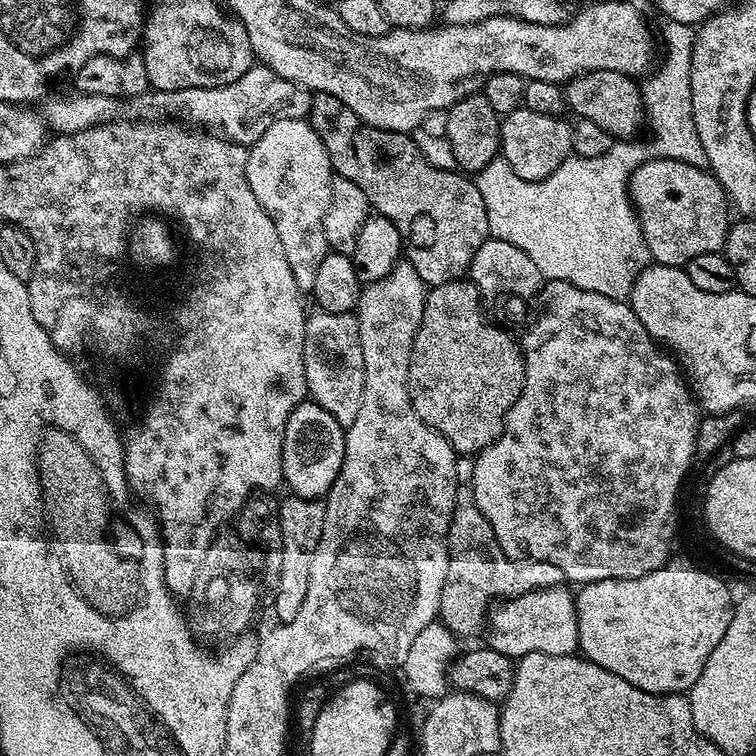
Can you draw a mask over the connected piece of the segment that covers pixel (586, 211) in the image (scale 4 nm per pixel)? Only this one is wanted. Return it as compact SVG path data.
M665 19L664 25L661 26L660 32L658 28L658 40L664 43L664 61L655 65L651 74L643 77L640 87L640 96L644 100L644 114L646 117L647 127L652 127L652 141L649 144L639 144L639 139L621 140L613 143L610 150L606 150L606 154L602 154L598 158L582 158L575 154L565 158L562 166L558 166L558 170L554 170L554 174L550 174L544 180L523 180L518 178L518 174L514 174L514 170L510 170L510 166L502 158L491 160L481 172L475 173L476 180L475 191L478 193L479 203L482 205L482 214L488 220L488 231L495 239L502 242L510 242L510 246L518 246L518 250L522 250L530 258L530 262L534 262L534 266L538 266L541 277L545 281L561 280L570 286L576 286L582 290L588 290L594 294L602 294L606 298L614 298L615 300L627 301L632 295L632 287L638 278L638 274L643 268L648 267L650 257L648 247L646 246L646 238L640 229L640 220L636 216L636 210L632 207L632 201L628 194L628 183L634 174L634 170L638 170L638 166L642 166L647 160L681 160L687 164L693 164L698 168L707 165L706 150L702 150L702 138L698 138L698 126L694 126L694 102L690 102L690 62L692 61L692 47L696 41L696 28L691 24L683 24L682 22L674 22Z

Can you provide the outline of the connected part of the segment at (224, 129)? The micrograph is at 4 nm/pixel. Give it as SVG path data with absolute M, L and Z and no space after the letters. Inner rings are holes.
M254 66L250 70L246 70L246 74L242 74L242 78L238 78L238 82L230 82L226 86L187 88L186 90L174 90L173 92L149 90L142 93L141 96L131 97L127 103L119 96L107 96L106 94L85 94L84 92L73 91L71 93L72 96L56 95L49 95L42 104L42 107L44 107L42 119L47 127L56 134L86 130L87 128L92 128L95 124L111 124L124 117L133 122L156 122L161 118L176 117L189 125L199 126L201 129L217 136L223 136L226 140L232 140L235 144L243 144L245 146L256 144L258 138L262 138L262 134L266 134L266 130L270 130L270 126L274 126L274 122L305 119L309 108L312 107L312 96L307 88L290 82L286 78L274 74L274 70L263 66Z

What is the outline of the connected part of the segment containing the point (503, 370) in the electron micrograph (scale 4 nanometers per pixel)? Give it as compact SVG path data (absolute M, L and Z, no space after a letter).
M467 279L446 282L431 289L424 298L422 322L414 338L408 371L408 393L418 418L442 434L442 438L446 438L461 457L469 458L475 457L500 437L504 415L512 409L524 385L524 354L517 337L515 340L510 333L495 328L484 317L483 311L480 293Z

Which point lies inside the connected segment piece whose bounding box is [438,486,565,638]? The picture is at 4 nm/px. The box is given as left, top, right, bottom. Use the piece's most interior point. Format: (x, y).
(478, 571)

